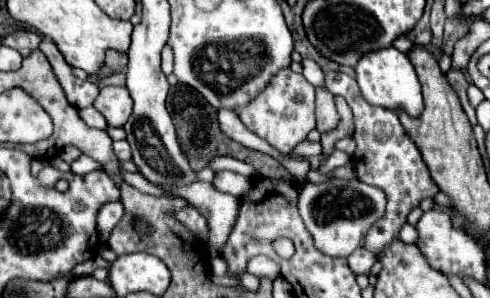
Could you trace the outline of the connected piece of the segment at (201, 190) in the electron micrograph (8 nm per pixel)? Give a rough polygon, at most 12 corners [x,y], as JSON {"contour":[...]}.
{"contour":[[212,183],[174,191],[200,207],[210,221],[208,245],[220,251],[240,199],[218,193]]}

